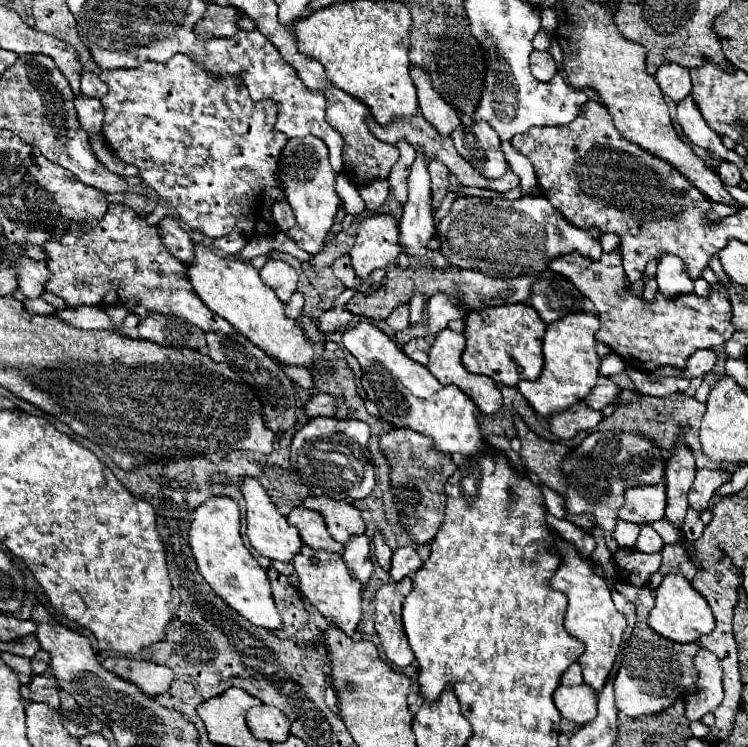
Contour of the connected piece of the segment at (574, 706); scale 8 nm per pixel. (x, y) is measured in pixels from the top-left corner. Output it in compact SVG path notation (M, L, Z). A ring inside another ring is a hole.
M560 685L554 691L554 705L562 717L586 725L596 717L596 693L588 685L564 687Z

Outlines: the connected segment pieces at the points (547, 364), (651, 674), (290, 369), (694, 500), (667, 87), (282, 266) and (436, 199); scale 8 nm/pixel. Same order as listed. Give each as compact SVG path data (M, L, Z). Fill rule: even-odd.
M570 313L548 325L544 335L544 369L540 379L522 381L518 391L542 417L564 411L566 407L580 403L596 385L600 357L596 353L596 331L600 329L600 319L594 313Z
M616 583L616 589L636 605L638 621L634 625L632 637L622 647L622 665L614 681L616 707L628 717L642 717L646 713L660 713L670 707L682 693L682 687L692 687L698 679L694 667L694 655L698 653L698 643L672 643L662 635L656 635L648 627L648 611L654 607L654 595L648 587L634 587L628 583Z
M282 365L282 369L284 369L284 373L286 373L288 377L292 377L292 381L296 381L300 387L308 389L310 393L316 393L316 391L314 391L314 383L312 383L312 375L310 375L310 371L308 371L306 367Z
M700 469L696 473L688 503L692 509L702 511L708 507L708 501L712 497L712 493L722 487L724 483L728 483L732 479L732 471L724 471L724 469Z
M664 61L654 77L656 77L662 93L668 95L676 103L682 101L686 95L690 95L690 91L692 91L690 71L674 61Z
M270 259L260 269L260 275L262 275L262 279L264 279L266 285L272 285L274 287L278 299L282 299L284 303L288 303L288 299L296 291L298 273L288 263L284 263L280 259Z
M434 159L430 163L430 177L432 177L432 207L438 209L440 201L444 199L444 195L448 193L448 169L444 167L444 163L440 163L438 159Z

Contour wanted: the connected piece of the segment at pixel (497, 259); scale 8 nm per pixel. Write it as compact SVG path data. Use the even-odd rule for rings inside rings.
M460 195L454 203L448 215L438 223L438 239L440 239L440 251L444 257L458 269L474 269L482 271L490 277L520 277L520 275L532 275L542 273L546 269L546 263L550 263L556 255L564 255L564 251L580 251L582 255L590 259L600 259L602 249L598 243L598 227L592 229L578 229L574 227L544 195L526 195L518 201L508 201L504 197L464 197Z

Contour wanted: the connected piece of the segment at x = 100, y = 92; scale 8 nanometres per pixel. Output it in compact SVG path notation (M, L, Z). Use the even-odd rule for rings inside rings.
M84 71L82 81L80 81L80 91L84 91L84 95L96 95L96 97L100 99L100 97L106 95L108 87L106 87L104 81L98 79L96 73L92 73L92 71Z

